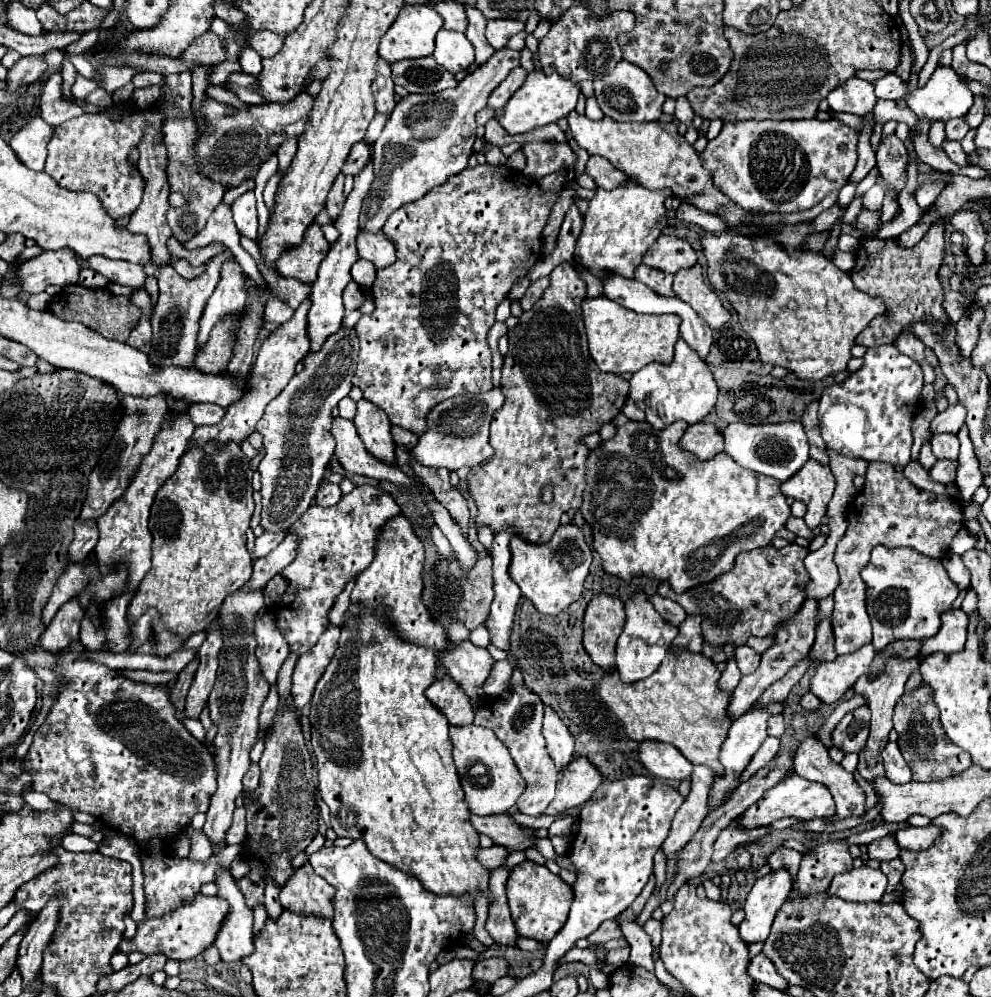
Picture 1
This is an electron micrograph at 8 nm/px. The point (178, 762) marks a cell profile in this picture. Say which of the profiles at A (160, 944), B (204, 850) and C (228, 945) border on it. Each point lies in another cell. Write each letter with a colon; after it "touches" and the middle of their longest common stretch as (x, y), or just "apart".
A: touches (173, 908)
B: touches (197, 860)
C: touches (218, 868)

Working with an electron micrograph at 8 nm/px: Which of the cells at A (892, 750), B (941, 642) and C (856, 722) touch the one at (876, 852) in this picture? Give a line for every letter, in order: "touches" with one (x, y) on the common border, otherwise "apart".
A: apart
B: apart
C: apart

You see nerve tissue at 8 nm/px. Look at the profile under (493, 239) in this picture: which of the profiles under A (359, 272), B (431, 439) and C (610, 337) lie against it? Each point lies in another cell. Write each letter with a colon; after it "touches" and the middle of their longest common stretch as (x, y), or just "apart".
A: touches (374, 279)
B: touches (450, 398)
C: apart

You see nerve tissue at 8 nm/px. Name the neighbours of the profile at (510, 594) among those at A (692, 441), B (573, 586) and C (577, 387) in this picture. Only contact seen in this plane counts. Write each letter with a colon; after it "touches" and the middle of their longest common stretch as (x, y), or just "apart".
A: apart
B: touches (510, 563)
C: touches (507, 526)

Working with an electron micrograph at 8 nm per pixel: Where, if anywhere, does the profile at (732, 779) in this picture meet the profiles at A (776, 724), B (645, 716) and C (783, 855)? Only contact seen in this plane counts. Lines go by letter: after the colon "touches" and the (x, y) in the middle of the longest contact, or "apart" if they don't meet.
A: touches (768, 717)
B: touches (719, 750)
C: apart

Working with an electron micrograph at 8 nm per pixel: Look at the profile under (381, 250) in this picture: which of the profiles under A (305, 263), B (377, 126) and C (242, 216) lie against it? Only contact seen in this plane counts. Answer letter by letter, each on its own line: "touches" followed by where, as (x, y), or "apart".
A: apart
B: apart
C: apart

